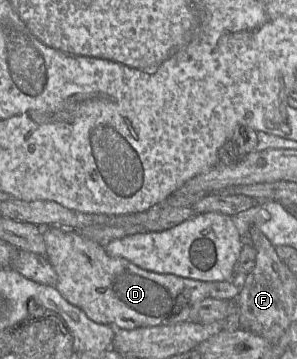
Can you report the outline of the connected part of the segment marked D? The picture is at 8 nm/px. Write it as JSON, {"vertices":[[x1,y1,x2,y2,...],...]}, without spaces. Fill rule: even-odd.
{"vertices":[[48,226,43,227,42,233,46,246,45,257,57,274,54,287,68,302,82,309,96,323,131,330,184,322,189,320,191,309,195,304,210,297,210,282,142,269,124,258,109,256,103,246,85,238,77,230]]}

